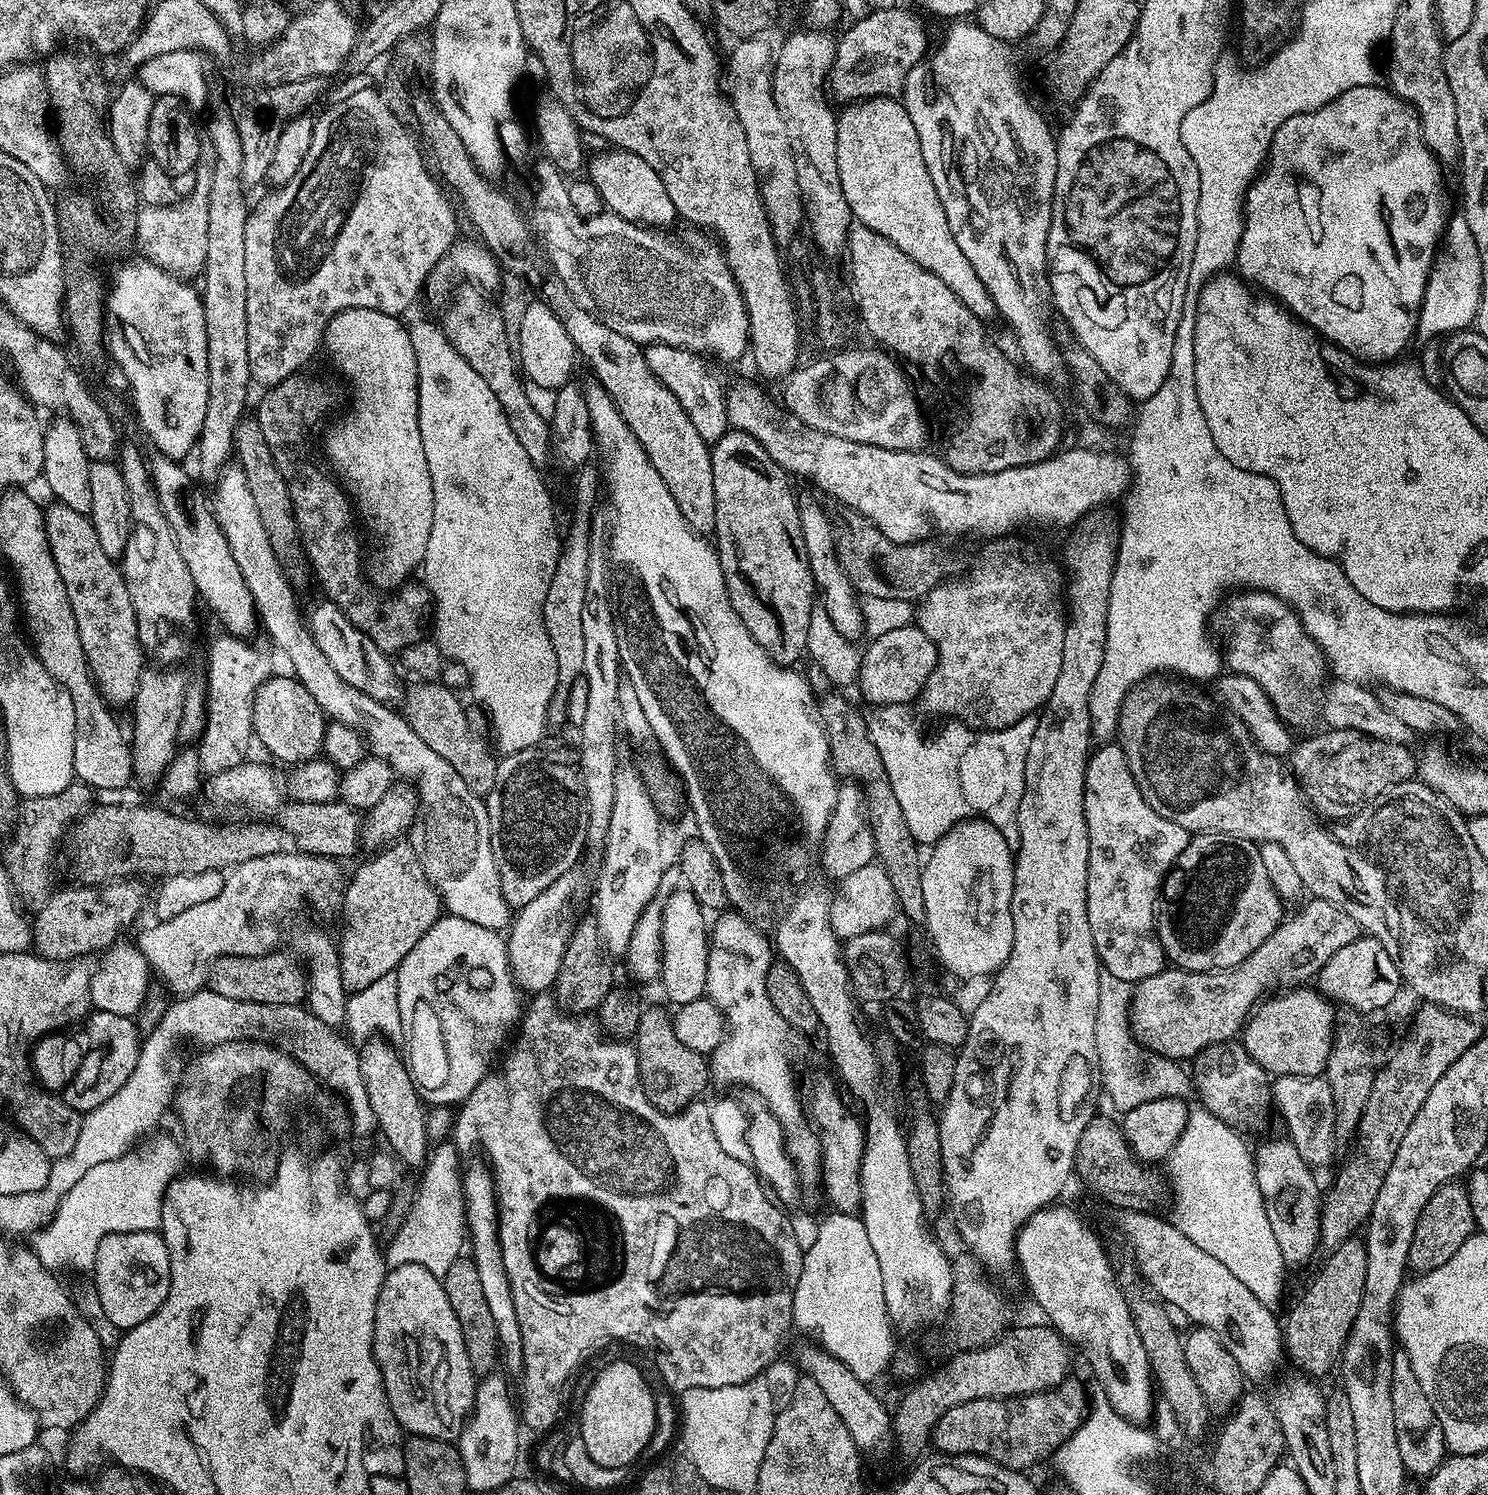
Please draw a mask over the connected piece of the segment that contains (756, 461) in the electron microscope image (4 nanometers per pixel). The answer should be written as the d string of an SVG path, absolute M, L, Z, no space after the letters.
M729 430L717 442L711 445L712 469L714 470L714 494L716 495L716 531L714 533L714 547L716 553L720 555L720 565L722 566L722 574L726 582L726 590L730 602L734 606L734 610L738 614L738 618L742 618L742 622L746 626L746 630L750 630L750 634L754 638L754 642L758 642L758 646L762 646L770 654L770 658L774 658L774 662L785 666L795 665L796 659L801 655L805 655L807 646L808 631L814 625L812 618L812 603L817 603L818 589L814 582L814 574L810 568L810 558L806 552L806 538L802 536L802 522L800 521L800 506L798 496L792 493L792 484L789 473L785 472L782 466L778 466L778 462L774 462L766 454L766 450L762 450L762 446L754 438L750 438L750 434Z

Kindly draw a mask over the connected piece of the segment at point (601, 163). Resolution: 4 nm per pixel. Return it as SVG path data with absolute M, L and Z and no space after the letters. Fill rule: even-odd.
M623 150L608 151L612 152L600 152L586 164L587 179L603 198L604 208L630 222L657 230L668 230L672 223L677 223L674 202L670 202L670 194L666 194L666 186L662 186L662 178L654 174L653 168L647 162L642 162L638 154Z

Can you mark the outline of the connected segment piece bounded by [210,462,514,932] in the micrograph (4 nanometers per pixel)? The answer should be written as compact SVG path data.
M229 463L215 477L214 483L216 483L216 493L213 494L212 500L210 499L212 517L216 520L222 534L228 539L228 546L234 554L234 562L238 562L238 570L242 570L242 578L254 598L259 625L268 634L267 639L282 650L286 650L287 656L294 662L295 678L300 680L302 686L314 696L329 721L345 724L359 732L364 738L367 751L373 757L388 763L401 781L411 782L414 785L420 805L410 829L410 843L414 854L418 854L418 862L426 878L436 888L443 907L451 915L464 918L475 925L499 932L505 931L511 925L514 912L509 908L502 894L502 882L492 849L492 831L487 803L476 796L470 790L470 786L466 786L466 782L462 782L458 770L454 770L454 766L450 766L450 762L446 762L442 754L430 750L430 746L426 746L426 742L422 742L422 738L414 734L414 726L410 726L407 718L395 707L382 701L375 701L374 698L370 698L370 695L356 690L354 686L350 686L338 676L329 659L318 648L305 617L303 615L300 617L300 604L296 601L296 592L292 589L291 582L284 577L285 569L281 561L276 559L276 551L268 541L264 523L258 514L258 506L254 506L250 486L246 486L246 474L239 463Z

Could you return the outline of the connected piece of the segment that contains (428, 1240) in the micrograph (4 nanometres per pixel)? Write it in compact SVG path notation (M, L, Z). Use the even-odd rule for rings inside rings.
M451 1141L437 1144L440 1145L431 1149L425 1161L412 1206L384 1253L385 1265L391 1269L406 1264L420 1265L442 1278L461 1255L466 1226L463 1222L461 1155Z

